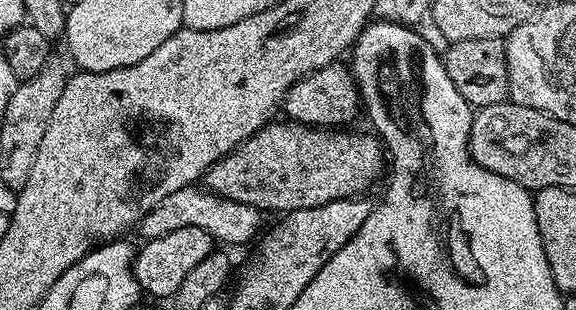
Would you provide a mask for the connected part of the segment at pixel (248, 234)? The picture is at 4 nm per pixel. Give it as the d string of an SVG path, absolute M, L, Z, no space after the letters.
M192 185L184 186L179 192L171 192L171 196L159 200L159 204L141 218L139 231L142 239L148 240L167 236L167 232L176 232L178 228L203 228L203 232L207 232L218 243L230 242L233 246L241 246L256 236L261 226L260 217L262 215L256 206L239 204L224 198L222 194L212 194L210 190Z

